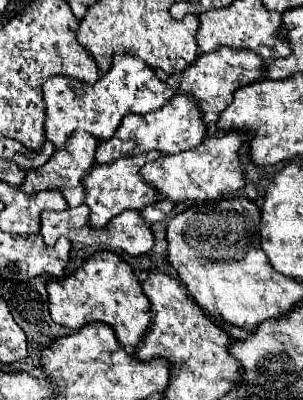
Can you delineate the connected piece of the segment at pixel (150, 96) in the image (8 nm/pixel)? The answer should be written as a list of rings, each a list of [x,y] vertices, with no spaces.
[[[133,54],[117,56],[113,60],[111,70],[105,76],[101,76],[95,84],[85,84],[63,74],[51,76],[43,84],[47,140],[51,140],[55,148],[63,148],[67,138],[77,128],[93,134],[97,140],[109,140],[125,114],[153,112],[161,108],[173,94],[175,92],[155,76],[153,68],[149,68],[145,62],[141,62],[141,58]]]

